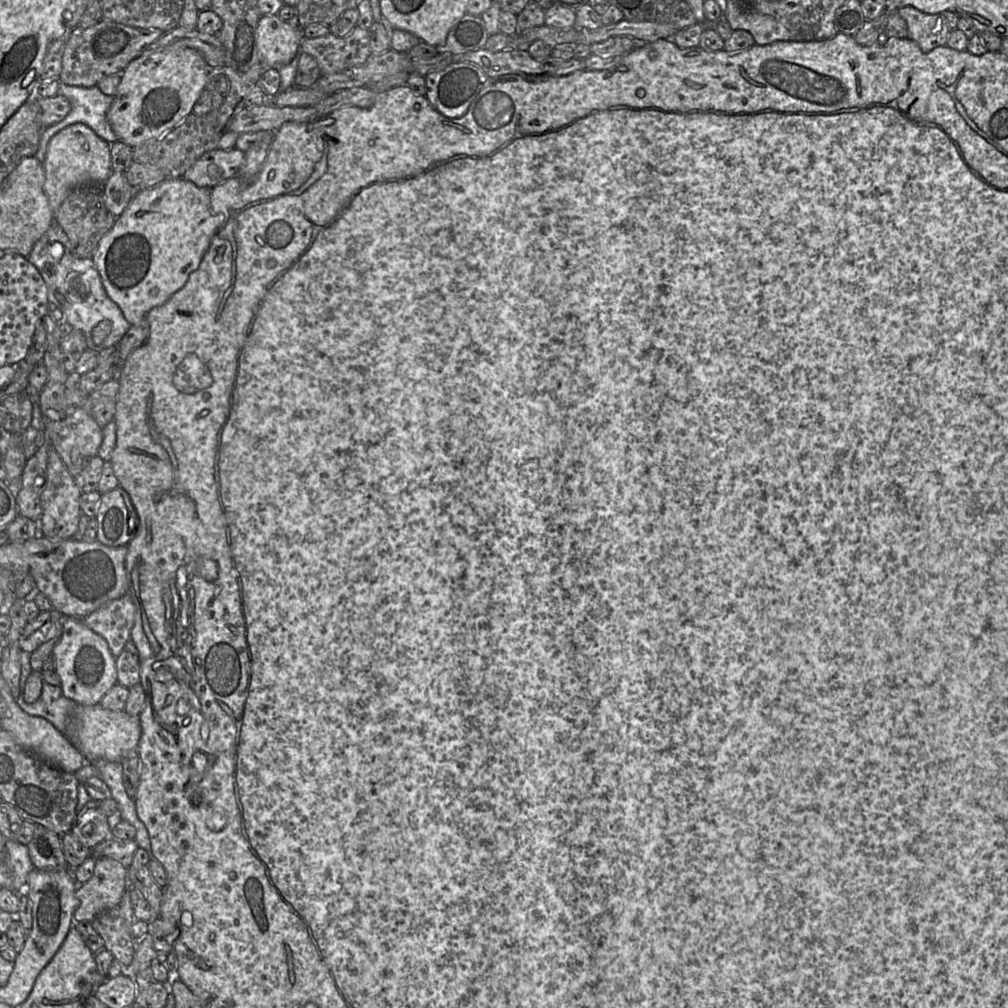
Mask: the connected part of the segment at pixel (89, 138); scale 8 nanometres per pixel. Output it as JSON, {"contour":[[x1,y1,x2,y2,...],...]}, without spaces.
{"contour":[[74,123,56,133,49,141,43,167,44,191,53,212,53,221,59,207,75,187,85,183,105,184,113,172,111,145,83,123]]}

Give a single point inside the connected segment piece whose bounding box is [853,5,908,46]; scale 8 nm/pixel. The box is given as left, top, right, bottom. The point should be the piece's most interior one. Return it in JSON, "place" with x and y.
{"place":[889,24]}

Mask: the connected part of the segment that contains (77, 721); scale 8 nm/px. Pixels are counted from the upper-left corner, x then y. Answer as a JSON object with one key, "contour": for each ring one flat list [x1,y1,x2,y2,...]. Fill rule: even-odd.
{"contour":[[96,704,92,706,77,705,68,718,63,733,76,747,87,762,104,759,120,763,131,751,137,751,141,737,141,725,138,716,131,716,123,711,112,711]]}

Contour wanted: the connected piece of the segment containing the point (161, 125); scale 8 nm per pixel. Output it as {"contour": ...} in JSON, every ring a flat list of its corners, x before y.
{"contour":[[173,44,163,49,144,49,121,73,107,120,118,137,131,148,161,138,189,114,211,79,211,67,195,49]]}

